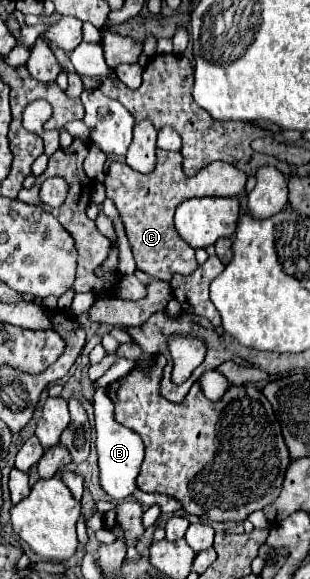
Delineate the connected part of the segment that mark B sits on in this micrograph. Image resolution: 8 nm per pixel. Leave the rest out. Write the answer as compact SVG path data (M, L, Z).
M96 388L94 394L94 416L96 416L96 448L98 448L98 468L100 468L100 488L112 498L122 500L136 490L136 476L144 458L144 446L134 430L120 426L114 420L114 404L106 394L106 388Z

